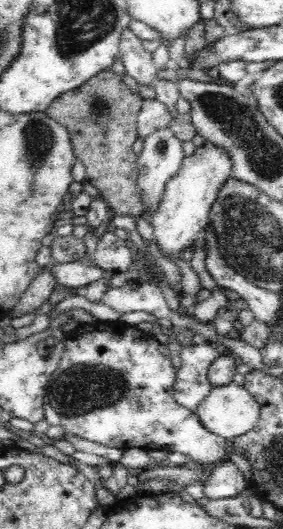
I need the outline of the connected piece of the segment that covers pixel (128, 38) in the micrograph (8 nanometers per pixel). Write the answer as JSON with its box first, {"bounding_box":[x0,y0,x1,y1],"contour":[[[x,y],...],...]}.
{"bounding_box":[119,27,157,87],"contour":[[[129,27],[125,28],[120,36],[119,54],[127,74],[139,85],[153,87],[157,80],[153,54],[144,50],[141,41]]]}

